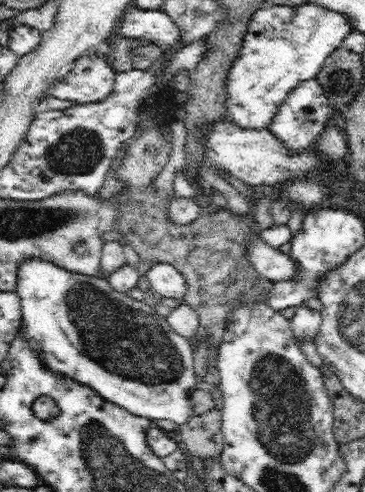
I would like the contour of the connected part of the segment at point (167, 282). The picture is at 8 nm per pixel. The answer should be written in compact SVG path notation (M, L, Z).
M157 263L146 267L144 271L150 281L150 289L164 297L184 299L186 280L173 265Z

